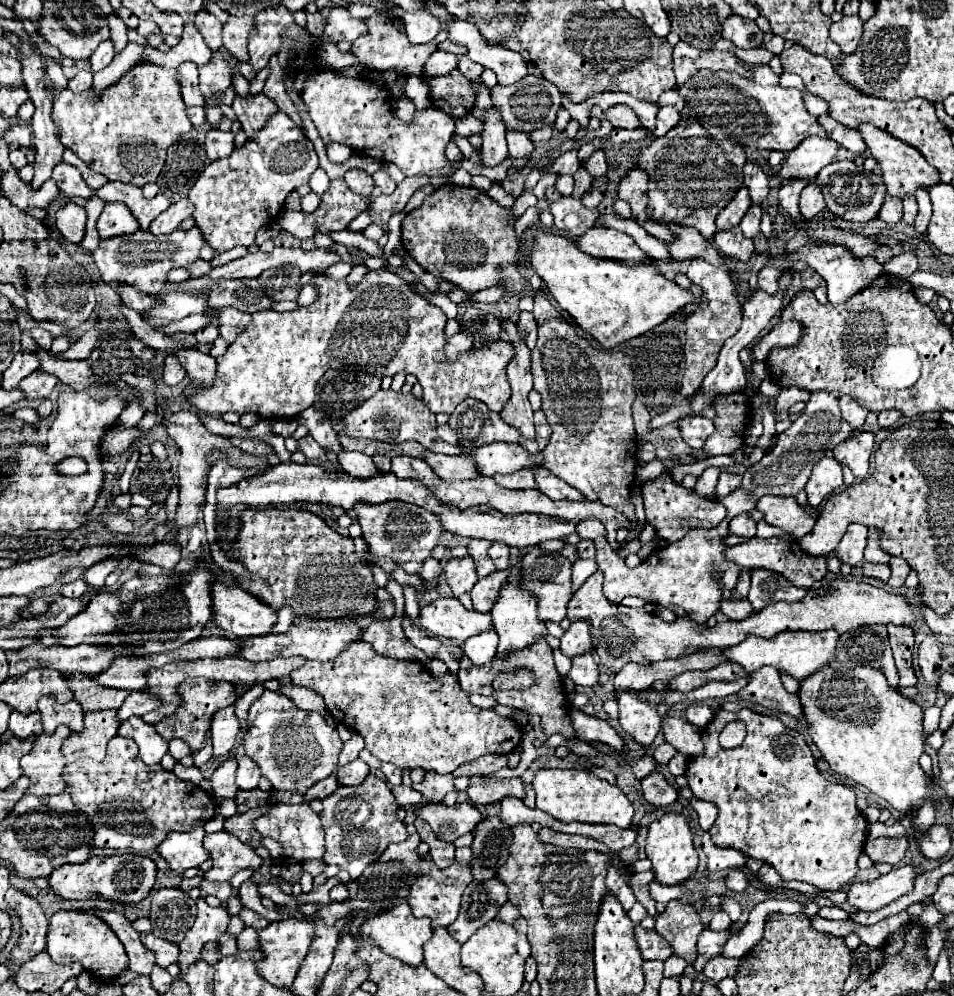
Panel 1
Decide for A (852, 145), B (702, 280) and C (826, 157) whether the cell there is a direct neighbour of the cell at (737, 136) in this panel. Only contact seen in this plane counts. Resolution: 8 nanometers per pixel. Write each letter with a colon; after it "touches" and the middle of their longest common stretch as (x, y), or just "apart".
A: touches (822, 127)
B: apart
C: touches (805, 139)

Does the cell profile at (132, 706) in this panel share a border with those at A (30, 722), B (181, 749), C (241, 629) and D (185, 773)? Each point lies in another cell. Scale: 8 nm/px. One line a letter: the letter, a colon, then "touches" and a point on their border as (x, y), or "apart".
A: apart
B: apart
C: apart
D: apart

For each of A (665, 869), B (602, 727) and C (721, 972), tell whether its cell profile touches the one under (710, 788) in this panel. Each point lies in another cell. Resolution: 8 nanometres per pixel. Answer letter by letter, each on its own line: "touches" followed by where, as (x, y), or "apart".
A: apart
B: apart
C: apart

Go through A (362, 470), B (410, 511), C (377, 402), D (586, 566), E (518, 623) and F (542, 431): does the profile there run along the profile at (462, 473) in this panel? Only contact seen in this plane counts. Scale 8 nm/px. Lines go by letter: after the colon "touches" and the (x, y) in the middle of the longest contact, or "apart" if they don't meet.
A: apart
B: apart
C: touches (442, 453)
D: apart
E: apart
F: apart

